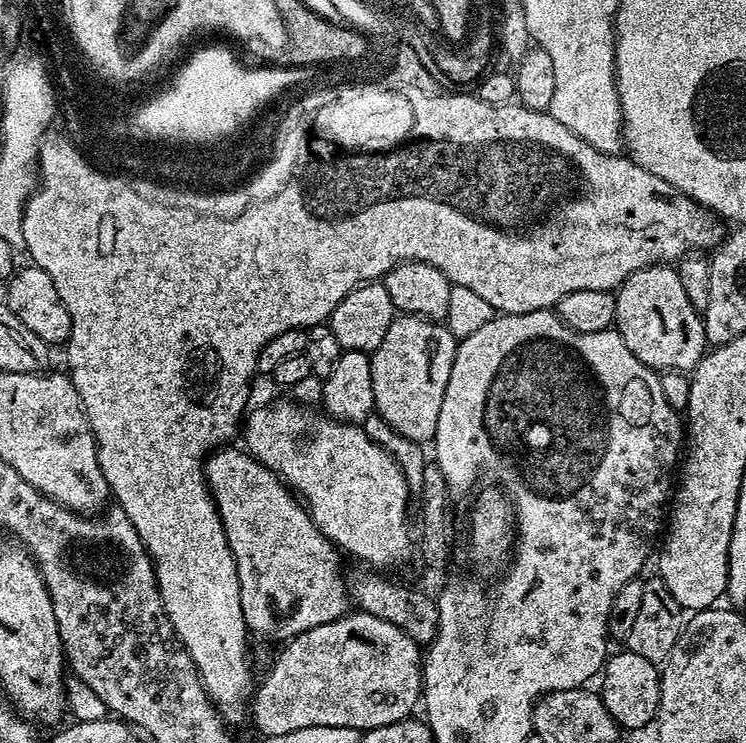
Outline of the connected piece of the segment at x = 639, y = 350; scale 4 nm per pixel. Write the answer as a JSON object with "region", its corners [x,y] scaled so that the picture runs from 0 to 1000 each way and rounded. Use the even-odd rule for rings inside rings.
{"region":[[[870,355],[869,359],[847,366],[826,393],[824,445],[831,448],[834,460],[845,466],[845,476],[855,482],[869,495],[881,502],[916,501],[926,502],[933,489],[944,480],[949,456],[944,448],[944,427],[920,401],[920,389],[914,385],[914,374],[909,374],[905,359],[889,355]]]}

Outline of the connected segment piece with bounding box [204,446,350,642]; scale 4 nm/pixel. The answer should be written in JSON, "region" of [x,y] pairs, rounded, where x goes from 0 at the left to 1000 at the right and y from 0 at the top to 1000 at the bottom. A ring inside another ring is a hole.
{"region":[[[316,600],[291,603],[280,612],[273,638],[290,674],[290,686],[303,713],[308,740],[319,767],[324,826],[334,847],[349,856],[385,864],[421,843],[458,832],[469,818],[469,797],[461,793],[461,775],[456,771],[457,744],[440,723],[426,713],[412,682],[395,662],[351,622]]]}

